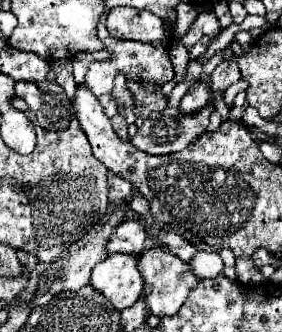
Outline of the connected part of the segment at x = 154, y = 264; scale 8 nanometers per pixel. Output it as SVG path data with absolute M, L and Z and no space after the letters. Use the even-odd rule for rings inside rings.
M152 246L148 250L144 250L142 254L136 256L138 262L138 270L144 278L144 302L148 306L150 314L156 316L172 316L178 312L178 308L182 306L182 302L186 300L188 292L196 286L196 282L200 282L202 278L196 276L190 266L186 262L182 262L178 256L170 254L168 250L162 250L160 246Z

